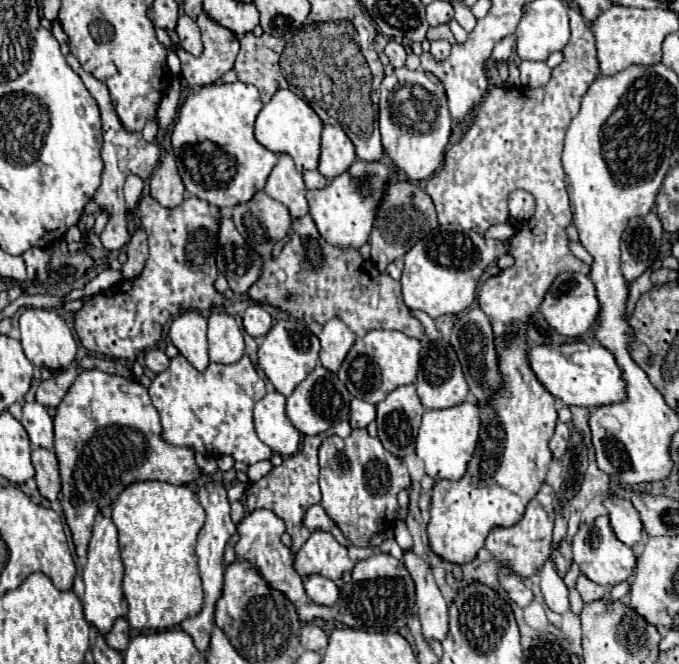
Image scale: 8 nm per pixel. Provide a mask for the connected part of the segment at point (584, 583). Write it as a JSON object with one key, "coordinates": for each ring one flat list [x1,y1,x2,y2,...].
{"coordinates":[[579,573,575,587,581,593,581,597,583,597,585,603,591,603,595,599,601,599,601,597,605,597,609,593,609,587,603,587,603,585,597,585,597,583,589,581,583,573]]}

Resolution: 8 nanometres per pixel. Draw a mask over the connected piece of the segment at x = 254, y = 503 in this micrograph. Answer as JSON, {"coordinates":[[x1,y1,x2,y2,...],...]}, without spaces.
{"coordinates":[[341,421,339,425,335,425,333,429,325,431,325,433,319,433,315,437,305,437,303,443,301,443,301,449,299,453,291,455,291,457,285,457,283,459,283,465,281,467,273,467,263,479,255,481,249,485,247,493,245,493,245,507,249,511,257,511,257,509,269,509,273,511,279,519,285,521,285,527,287,527,287,533,291,535,291,553,295,555,299,551,299,547,309,539,311,531,303,525,303,515,305,511,319,503,321,501,321,491,319,491,319,463,317,463,317,449,321,445,323,439,327,439,329,435,339,435,339,437,347,437,351,433,351,427,349,427,349,421]]}

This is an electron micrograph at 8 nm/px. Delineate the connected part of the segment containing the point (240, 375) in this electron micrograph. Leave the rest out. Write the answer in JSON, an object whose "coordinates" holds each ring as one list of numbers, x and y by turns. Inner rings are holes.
{"coordinates":[[177,355,149,387,151,401,161,415,165,441,191,447,209,457,231,455,235,461,249,465,273,457,273,451,257,437,253,427,253,405,265,393,265,379,259,377,249,355,233,365,209,363,205,371,197,371,183,355]]}

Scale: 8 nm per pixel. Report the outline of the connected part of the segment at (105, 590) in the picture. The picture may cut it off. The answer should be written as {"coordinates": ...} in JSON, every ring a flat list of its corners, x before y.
{"coordinates":[[97,513,95,525,93,525,93,537,89,541,89,553,87,553,87,565,83,567,83,581,85,581,85,593,83,593,83,615,89,625,93,625,101,635,109,633,117,617,127,615,127,601,121,591,121,579,123,579,123,563,119,557,119,543,117,543,117,529,111,519]]}

